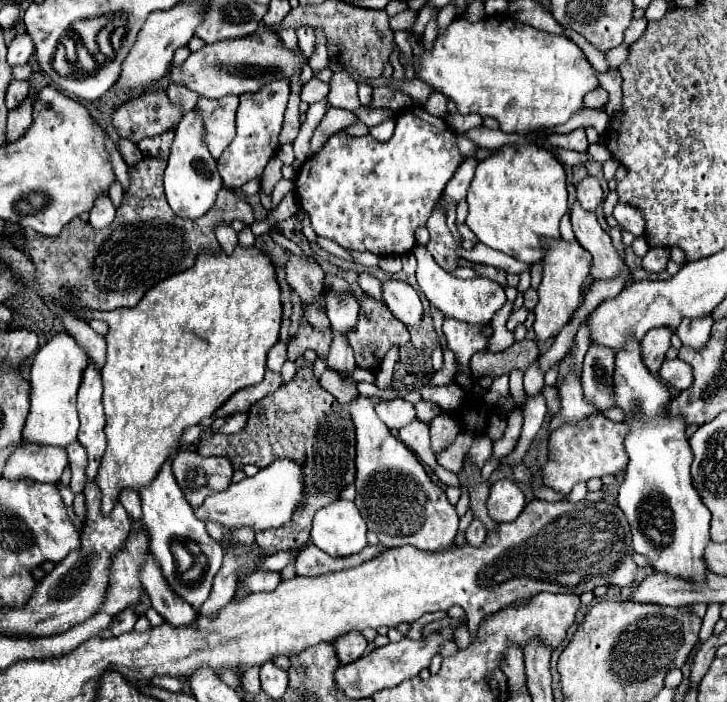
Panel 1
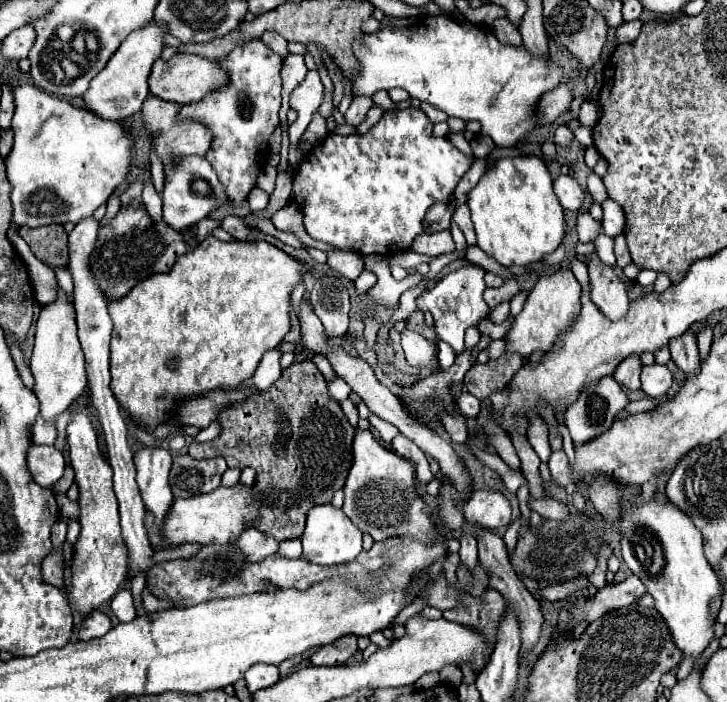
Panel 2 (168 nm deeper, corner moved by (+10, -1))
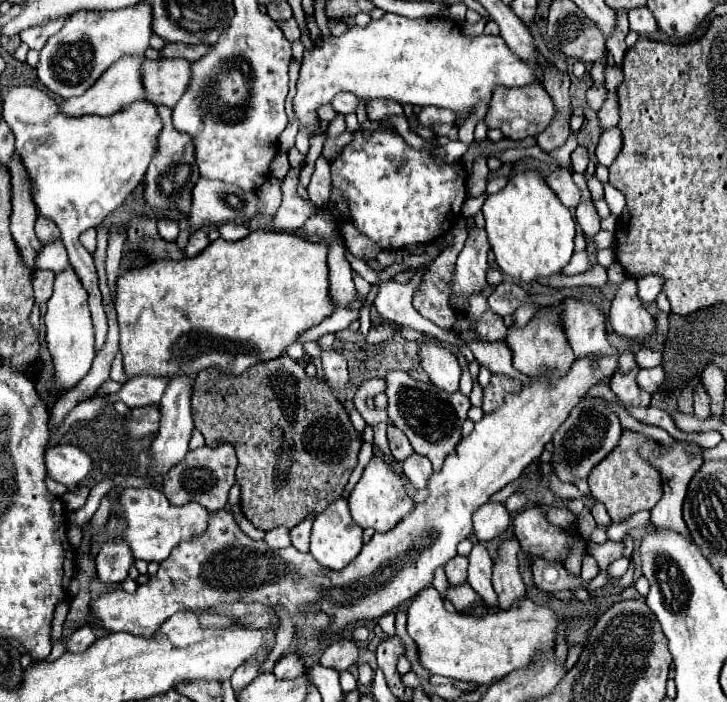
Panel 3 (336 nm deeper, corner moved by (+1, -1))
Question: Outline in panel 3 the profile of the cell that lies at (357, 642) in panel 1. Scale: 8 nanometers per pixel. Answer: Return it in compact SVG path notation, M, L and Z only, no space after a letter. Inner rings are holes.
M341 639L337 643L333 643L319 659L319 663L323 667L331 667L335 671L345 671L349 669L353 663L357 663L359 657L359 649L355 641L349 639Z

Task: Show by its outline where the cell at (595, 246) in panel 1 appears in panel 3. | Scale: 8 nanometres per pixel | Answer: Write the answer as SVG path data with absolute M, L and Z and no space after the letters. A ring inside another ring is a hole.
M627 285L627 291L617 291L609 309L609 325L615 333L635 339L645 339L655 331L653 315L637 297L637 285Z

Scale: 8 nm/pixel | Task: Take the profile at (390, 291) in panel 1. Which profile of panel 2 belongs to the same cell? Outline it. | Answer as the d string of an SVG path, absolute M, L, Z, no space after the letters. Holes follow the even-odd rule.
M410 329L402 331L402 349L408 365L412 367L418 367L418 369L440 367L436 357L436 345L416 331L410 331Z

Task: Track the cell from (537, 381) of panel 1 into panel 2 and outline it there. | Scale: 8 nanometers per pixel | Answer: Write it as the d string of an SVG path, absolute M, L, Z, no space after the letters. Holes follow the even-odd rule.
M532 417L532 425L528 429L528 441L530 441L532 449L538 453L540 461L547 463L548 457L552 453L550 445L548 445L548 427L536 417Z

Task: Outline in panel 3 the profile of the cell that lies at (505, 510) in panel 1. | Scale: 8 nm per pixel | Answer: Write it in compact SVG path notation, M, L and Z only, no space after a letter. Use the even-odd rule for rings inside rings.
M489 501L473 513L473 531L479 541L491 541L503 535L511 523L511 513L503 503Z

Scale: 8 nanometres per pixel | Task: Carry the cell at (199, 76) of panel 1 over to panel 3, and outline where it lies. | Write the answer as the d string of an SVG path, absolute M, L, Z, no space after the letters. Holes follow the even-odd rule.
M147 59L141 71L147 101L155 105L175 107L191 81L191 61L187 59Z

